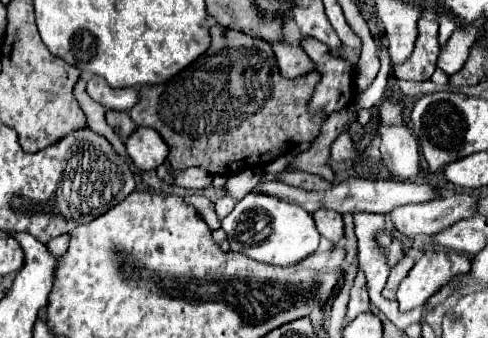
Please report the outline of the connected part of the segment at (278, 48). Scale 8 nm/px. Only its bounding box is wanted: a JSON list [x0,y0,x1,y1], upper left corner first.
[273,42,313,78]

